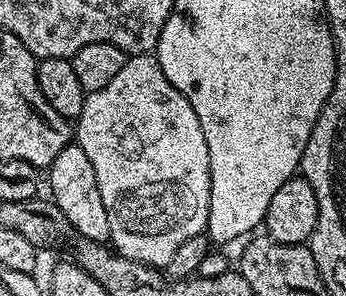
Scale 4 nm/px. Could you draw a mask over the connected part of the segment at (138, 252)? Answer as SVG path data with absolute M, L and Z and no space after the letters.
M134 55L120 67L120 71L108 82L108 87L100 87L100 91L86 94L86 102L82 114L76 118L76 144L88 155L92 167L96 167L96 183L100 186L100 199L104 202L104 211L108 211L108 227L110 228L109 244L117 253L133 261L145 265L164 267L172 259L173 253L192 235L203 232L208 223L208 203L210 202L210 164L208 163L208 142L204 140L204 130L200 127L200 119L196 119L196 111L192 111L192 103L168 83L164 71L160 67L157 56Z

